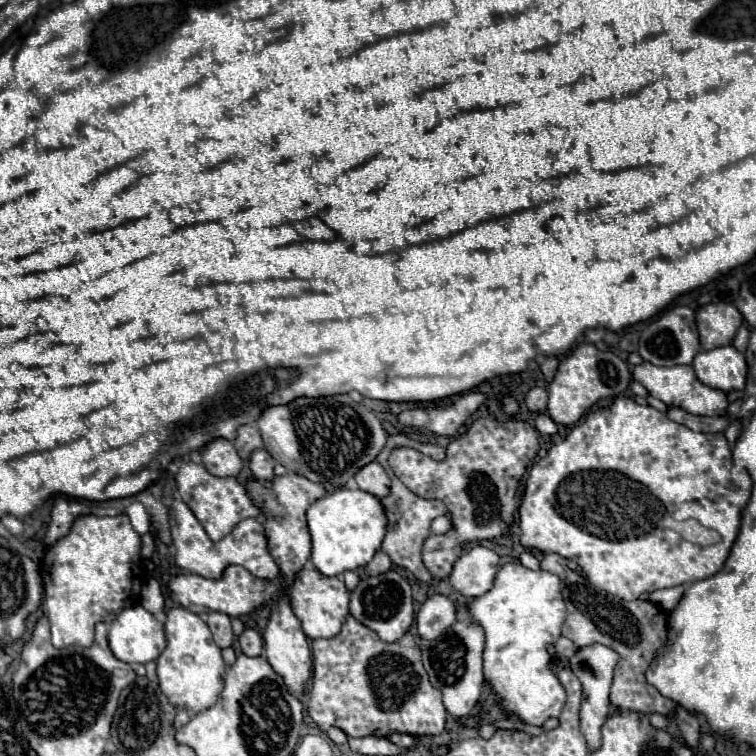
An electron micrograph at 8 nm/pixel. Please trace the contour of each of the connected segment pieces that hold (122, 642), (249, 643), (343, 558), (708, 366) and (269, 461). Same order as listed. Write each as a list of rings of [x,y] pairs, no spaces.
[[[140,604],[130,606],[118,614],[108,632],[110,650],[122,662],[146,664],[156,660],[166,648],[164,624],[158,622]]]
[[[246,628],[242,634],[240,634],[240,646],[242,646],[242,652],[248,654],[248,656],[260,656],[264,650],[264,642],[262,642],[262,636],[252,630],[252,628]]]
[[[338,488],[316,500],[308,512],[308,530],[312,534],[312,562],[326,576],[338,576],[344,570],[366,566],[386,536],[386,512],[380,498],[364,490]]]
[[[720,346],[708,352],[698,352],[692,368],[698,380],[710,388],[724,392],[744,390],[746,384],[746,360],[734,346]]]
[[[258,448],[250,454],[250,470],[258,480],[272,480],[274,478],[274,458],[264,448]]]

